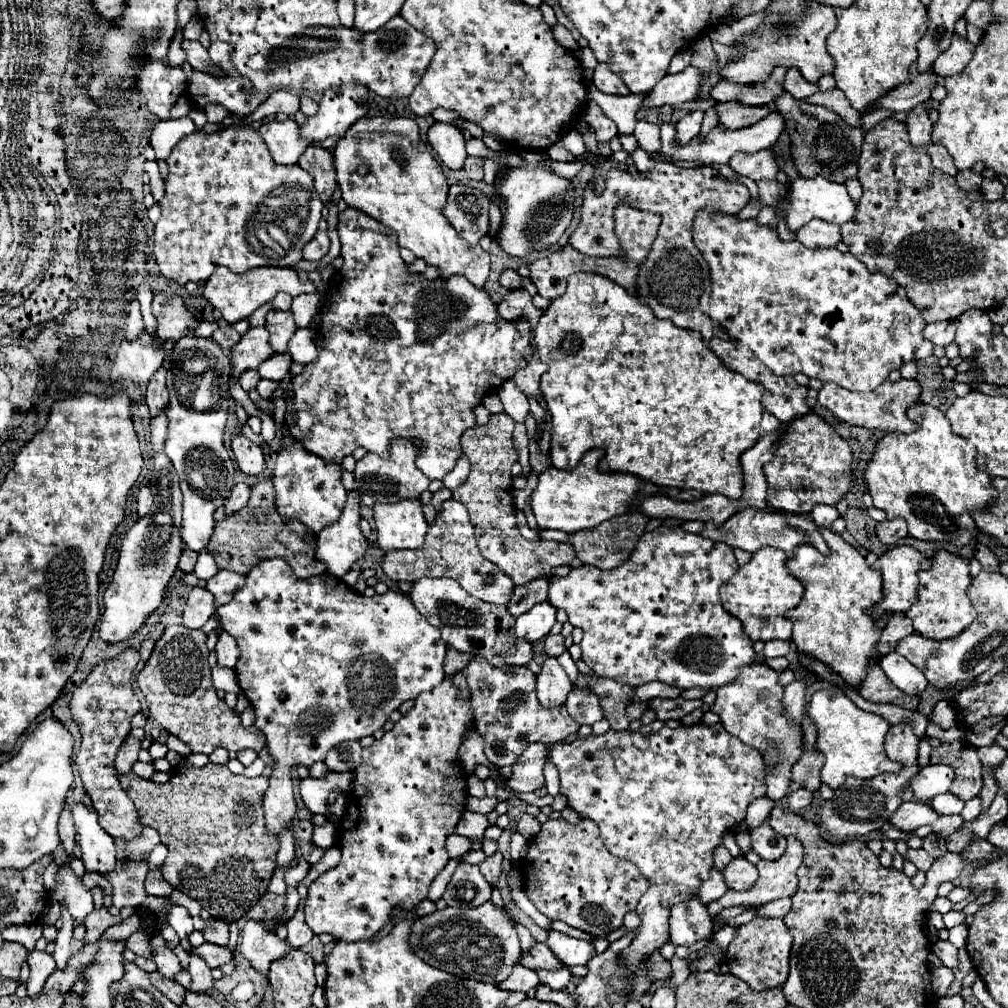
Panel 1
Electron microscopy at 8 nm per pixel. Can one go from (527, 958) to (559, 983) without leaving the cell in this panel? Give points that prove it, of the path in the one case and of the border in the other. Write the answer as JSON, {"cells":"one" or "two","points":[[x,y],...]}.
{"cells":"two","points":[[536,970],[557,970],[562,969],[566,966]]}

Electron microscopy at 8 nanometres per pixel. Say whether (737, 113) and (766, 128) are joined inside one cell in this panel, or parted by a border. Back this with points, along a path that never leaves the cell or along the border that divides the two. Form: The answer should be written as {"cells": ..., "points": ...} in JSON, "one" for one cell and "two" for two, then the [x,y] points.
{"cells":"two","points":[[719,125],[725,126],[726,130],[750,127],[764,119],[767,115],[773,114],[774,110]]}

